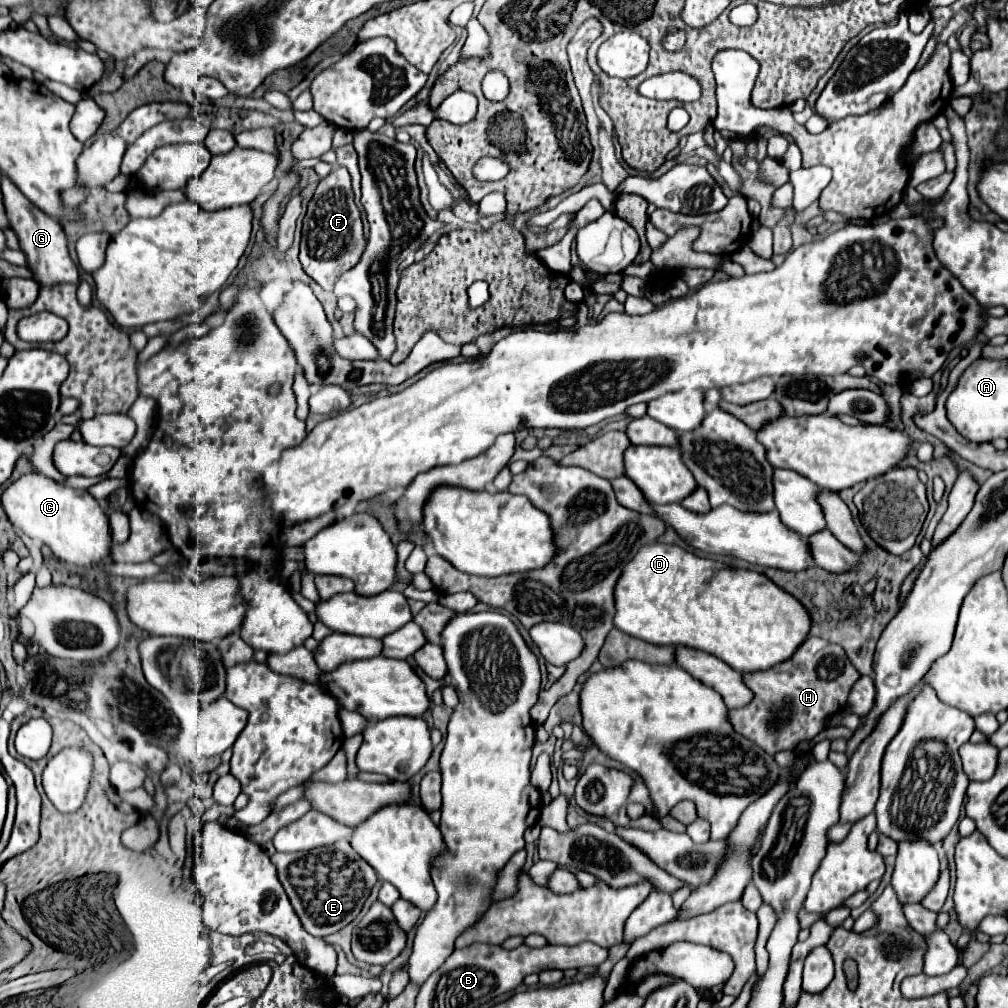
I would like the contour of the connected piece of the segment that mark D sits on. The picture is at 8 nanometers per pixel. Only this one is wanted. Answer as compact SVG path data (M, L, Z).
M659 542L647 544L629 564L625 564L625 572L621 572L621 580L617 580L615 598L617 612L613 624L617 630L653 644L681 644L705 650L737 672L767 670L785 662L809 636L811 626L809 612L799 604L799 600L781 590L767 576L751 570L735 570L723 562L701 558L679 546Z

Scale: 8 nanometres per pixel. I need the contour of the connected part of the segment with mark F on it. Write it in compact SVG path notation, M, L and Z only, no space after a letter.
M335 166L331 174L319 182L303 220L299 260L303 264L303 270L327 292L333 290L343 272L357 266L357 260L361 260L361 252L365 252L361 212L353 198L355 196L351 190L351 176L347 168Z

